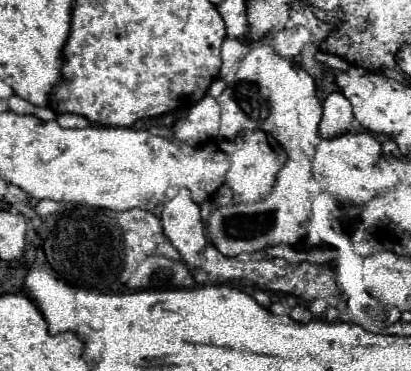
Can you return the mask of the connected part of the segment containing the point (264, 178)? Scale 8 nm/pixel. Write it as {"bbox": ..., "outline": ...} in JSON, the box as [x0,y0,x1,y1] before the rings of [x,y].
{"bbox":[227,131,283,203],"outline":[[[247,131],[235,141],[235,151],[231,155],[231,167],[227,171],[227,183],[235,193],[237,203],[259,201],[265,197],[273,185],[273,175],[283,165],[283,157],[269,145],[265,131]]]}

